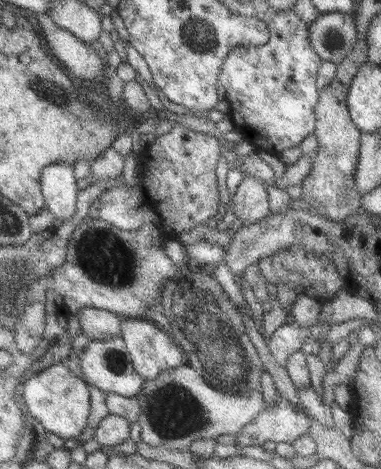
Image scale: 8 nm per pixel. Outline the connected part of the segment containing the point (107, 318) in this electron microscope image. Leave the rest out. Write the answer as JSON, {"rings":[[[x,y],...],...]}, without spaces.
{"rings":[[[84,308],[76,314],[89,341],[102,341],[114,336],[122,337],[122,320],[116,313],[97,308]]]}

